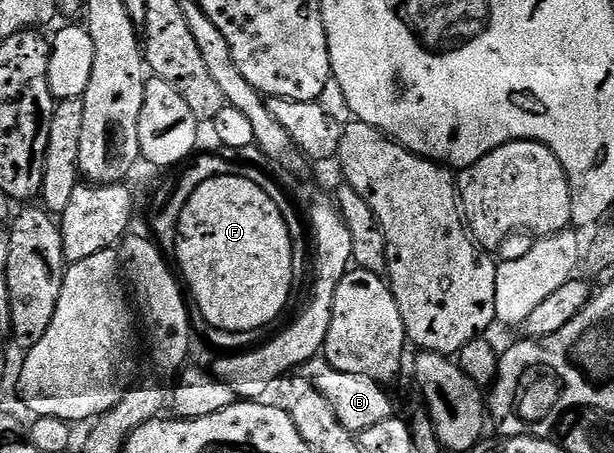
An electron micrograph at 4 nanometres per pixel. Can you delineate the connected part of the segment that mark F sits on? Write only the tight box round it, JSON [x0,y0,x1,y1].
[176,174,294,332]

